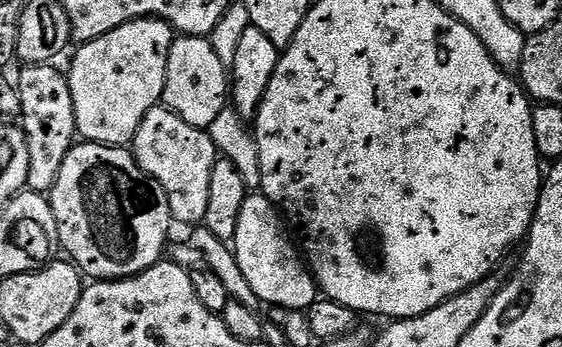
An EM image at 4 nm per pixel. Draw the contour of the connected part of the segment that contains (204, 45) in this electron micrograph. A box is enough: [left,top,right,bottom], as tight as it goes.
[164,35,231,129]

